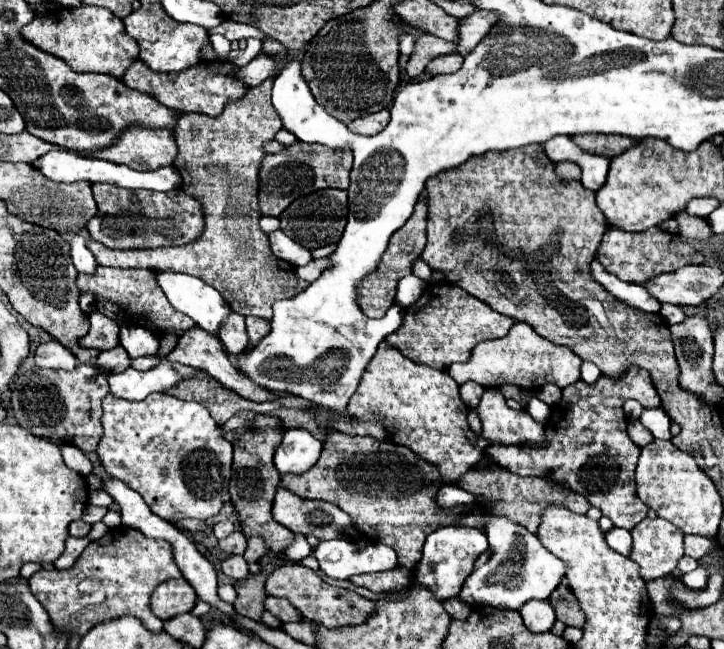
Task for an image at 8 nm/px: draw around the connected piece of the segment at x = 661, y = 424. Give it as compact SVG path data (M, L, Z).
M646 409L640 415L640 423L650 429L650 433L654 435L654 439L670 439L670 419L664 411L660 409Z

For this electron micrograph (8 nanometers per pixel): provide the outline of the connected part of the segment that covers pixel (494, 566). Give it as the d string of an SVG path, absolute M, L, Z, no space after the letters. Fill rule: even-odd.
M488 515L484 533L490 543L490 557L486 565L474 571L460 591L460 599L468 605L490 605L496 609L518 611L532 599L546 599L564 577L564 563L544 549L534 533L510 521L508 517Z

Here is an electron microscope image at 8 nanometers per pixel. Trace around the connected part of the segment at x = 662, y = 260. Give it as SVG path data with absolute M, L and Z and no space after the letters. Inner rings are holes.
M610 227L610 229L606 229L606 233L602 237L602 243L598 247L596 257L608 273L616 275L622 281L640 283L640 285L650 281L650 277L658 277L662 273L676 271L684 265L704 263L704 255L700 251L696 251L692 245L682 241L678 235L664 233L662 229L656 229L656 227L646 229L642 233L630 233L624 229Z

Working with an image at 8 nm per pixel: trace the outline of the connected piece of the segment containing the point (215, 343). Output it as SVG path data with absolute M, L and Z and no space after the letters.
M194 327L190 329L188 333L184 333L180 339L178 339L178 345L176 349L168 355L170 361L176 361L176 363L182 363L182 365L192 365L192 367L198 367L198 369L204 369L206 373L210 373L214 379L218 379L222 385L226 385L228 389L236 391L240 397L244 399L250 399L250 401L256 401L256 403L262 403L262 401L274 401L278 399L280 395L274 393L274 391L268 391L260 385L256 385L252 379L244 377L236 367L232 367L230 363L230 357L224 353L222 349L222 343L218 341L218 337L212 337L208 335L206 331L202 331L200 327Z

